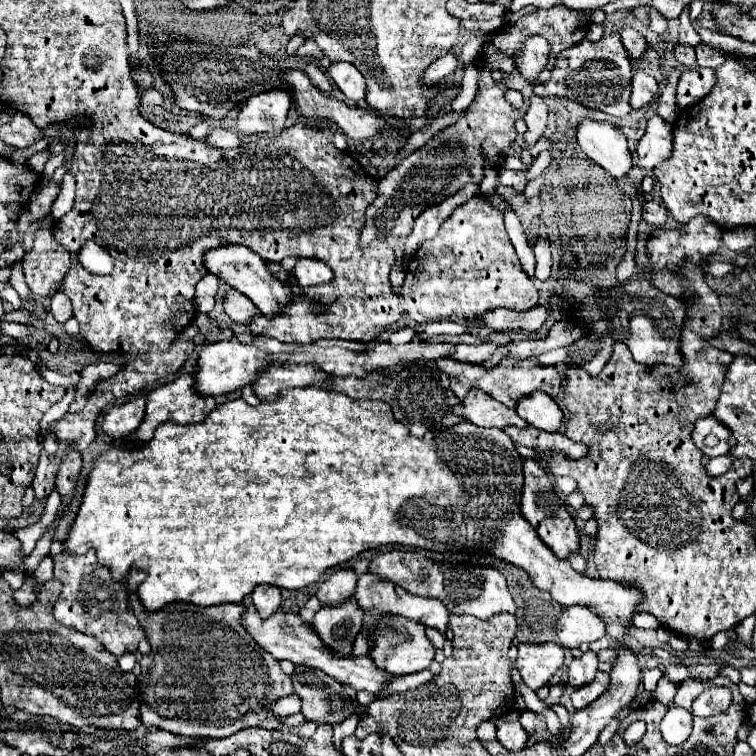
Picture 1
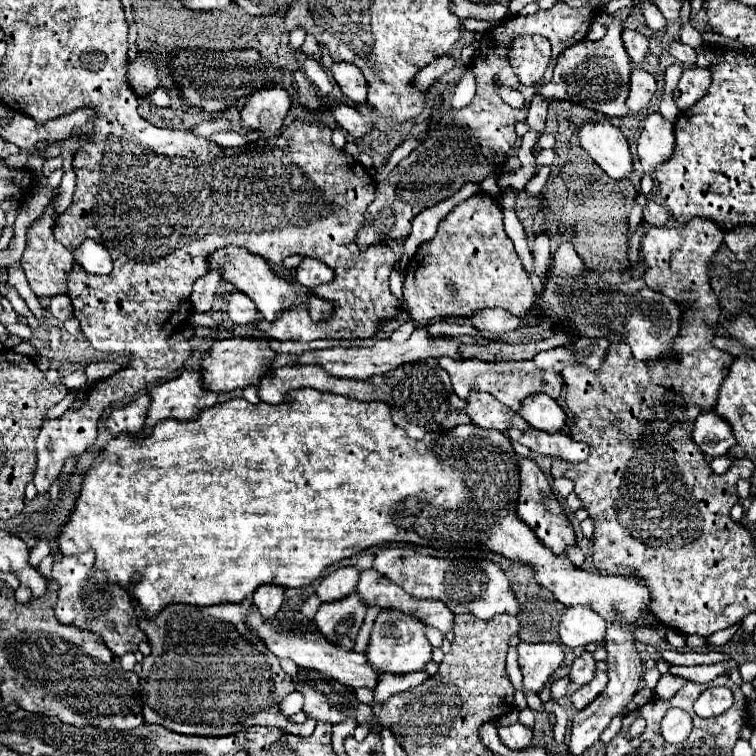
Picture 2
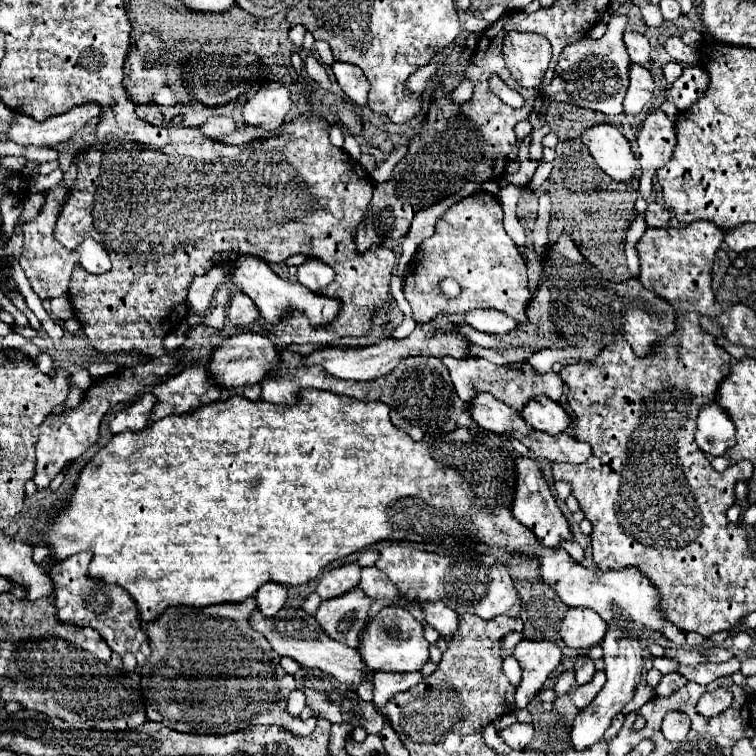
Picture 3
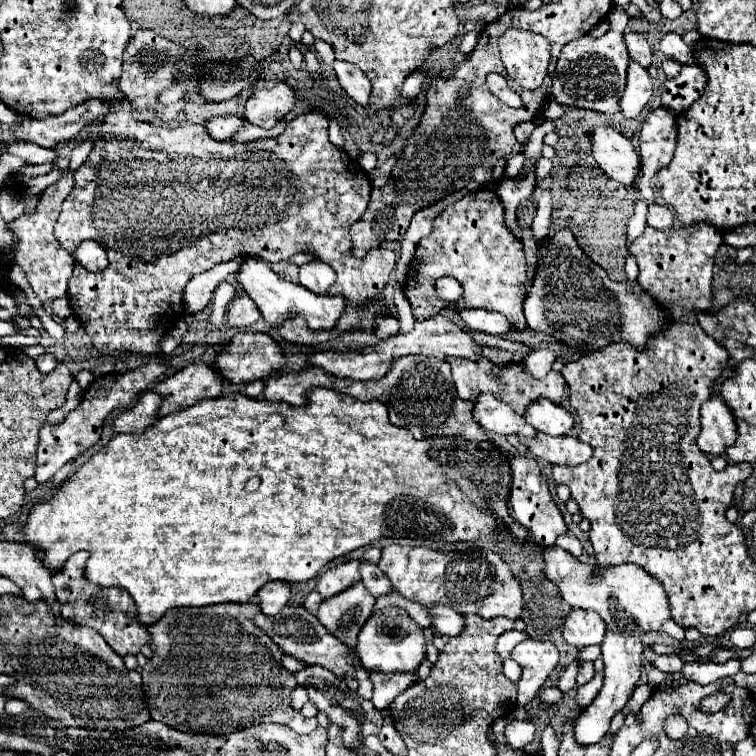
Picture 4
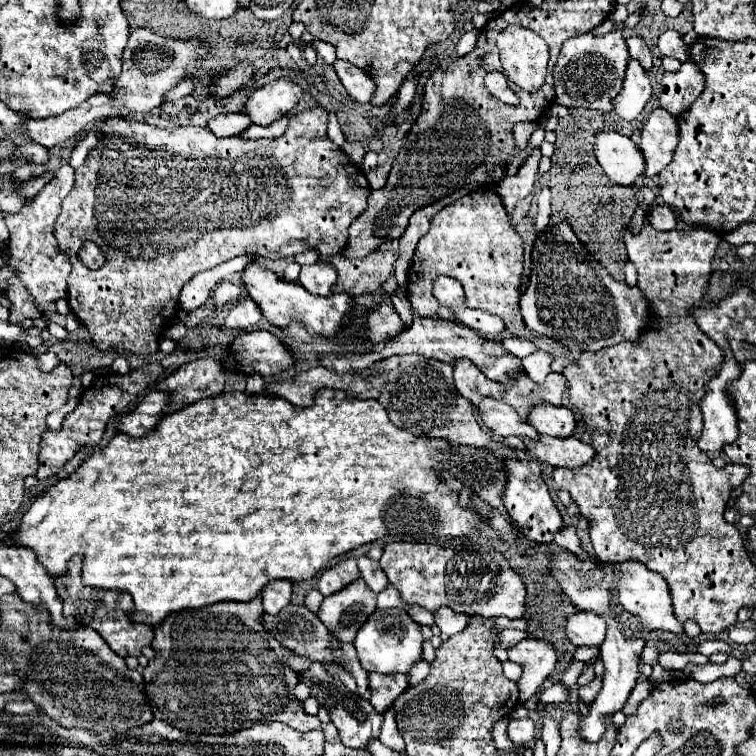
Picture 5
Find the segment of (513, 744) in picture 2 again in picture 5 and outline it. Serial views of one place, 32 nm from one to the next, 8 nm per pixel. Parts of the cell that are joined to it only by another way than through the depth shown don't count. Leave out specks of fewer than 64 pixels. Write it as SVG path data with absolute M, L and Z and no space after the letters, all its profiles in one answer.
M530 718L524 720L510 720L508 722L508 738L514 740L514 744L526 746L534 740L534 722Z

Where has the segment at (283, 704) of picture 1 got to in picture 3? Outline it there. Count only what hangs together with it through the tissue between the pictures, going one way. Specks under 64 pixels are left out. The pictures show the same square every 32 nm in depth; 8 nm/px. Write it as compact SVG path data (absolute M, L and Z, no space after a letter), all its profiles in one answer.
M294 690L288 696L288 710L292 710L292 714L300 714L304 704L306 704L306 694L302 690Z

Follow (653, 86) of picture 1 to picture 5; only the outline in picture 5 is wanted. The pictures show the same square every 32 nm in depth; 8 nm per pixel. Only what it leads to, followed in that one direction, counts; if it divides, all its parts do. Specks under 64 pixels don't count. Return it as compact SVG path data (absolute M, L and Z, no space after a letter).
M638 60L628 62L624 76L626 76L624 86L618 92L618 96L614 96L614 100L612 100L612 112L616 116L620 116L622 120L632 122L642 114L642 110L652 94L652 86L648 80L648 72L640 66Z

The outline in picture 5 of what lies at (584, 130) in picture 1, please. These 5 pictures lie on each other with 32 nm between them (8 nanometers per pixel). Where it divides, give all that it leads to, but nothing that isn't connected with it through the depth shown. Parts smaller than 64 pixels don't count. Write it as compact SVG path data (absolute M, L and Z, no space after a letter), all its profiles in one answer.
M612 130L598 132L594 154L608 178L620 186L634 186L640 178L644 178L646 160L628 136Z

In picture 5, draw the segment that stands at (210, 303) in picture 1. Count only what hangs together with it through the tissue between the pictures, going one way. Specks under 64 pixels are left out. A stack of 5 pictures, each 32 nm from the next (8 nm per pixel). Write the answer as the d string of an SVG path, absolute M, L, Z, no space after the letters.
M244 254L244 256L236 256L228 262L212 268L210 272L196 274L194 280L188 282L186 288L180 292L180 308L190 312L192 308L202 306L208 300L208 294L216 284L220 284L222 280L226 280L234 272L242 272L246 264L256 262L256 260L260 260L258 254Z

